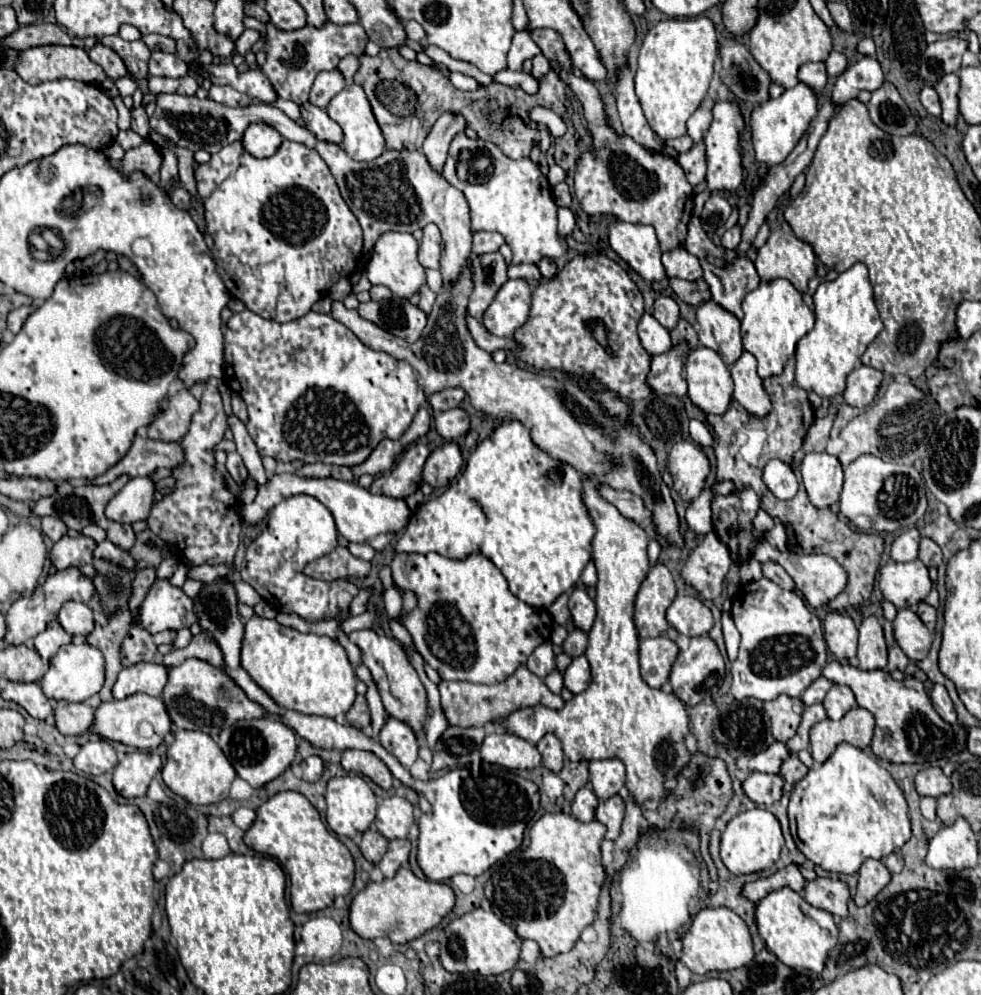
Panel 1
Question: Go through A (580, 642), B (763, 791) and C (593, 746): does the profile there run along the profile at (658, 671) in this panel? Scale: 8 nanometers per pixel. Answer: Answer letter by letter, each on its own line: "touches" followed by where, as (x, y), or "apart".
A: apart
B: apart
C: touches (639, 669)

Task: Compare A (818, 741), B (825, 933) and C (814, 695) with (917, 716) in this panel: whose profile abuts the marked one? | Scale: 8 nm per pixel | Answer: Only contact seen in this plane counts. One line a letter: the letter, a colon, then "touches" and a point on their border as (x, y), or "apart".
A: touches (874, 718)
B: apart
C: touches (828, 678)

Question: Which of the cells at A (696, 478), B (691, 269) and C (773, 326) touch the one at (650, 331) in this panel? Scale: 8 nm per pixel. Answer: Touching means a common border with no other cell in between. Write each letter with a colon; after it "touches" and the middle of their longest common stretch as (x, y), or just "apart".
A: apart
B: apart
C: apart

